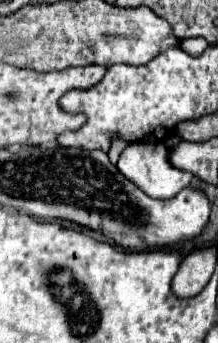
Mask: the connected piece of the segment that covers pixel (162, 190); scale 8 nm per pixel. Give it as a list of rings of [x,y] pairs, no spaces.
[[[162,142],[156,144],[130,144],[118,160],[118,170],[130,180],[134,182],[140,190],[144,190],[148,196],[152,198],[172,198],[178,192],[190,185],[193,175],[190,172],[174,168],[168,160],[166,160],[168,148]]]

